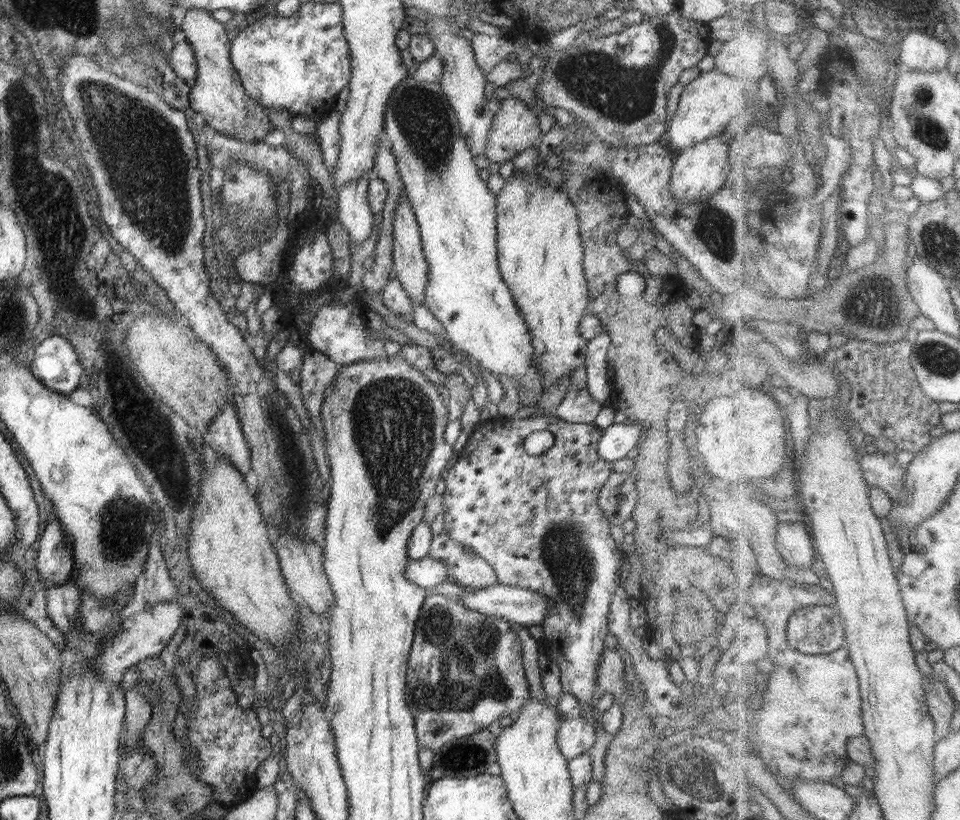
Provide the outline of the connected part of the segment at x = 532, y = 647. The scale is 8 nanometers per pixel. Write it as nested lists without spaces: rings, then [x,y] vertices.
[[[516,627],[516,632],[523,644],[522,662],[528,680],[530,696],[536,697],[536,699],[544,699],[547,694],[542,686],[540,668],[538,667],[539,637],[537,633],[531,631],[531,628]]]

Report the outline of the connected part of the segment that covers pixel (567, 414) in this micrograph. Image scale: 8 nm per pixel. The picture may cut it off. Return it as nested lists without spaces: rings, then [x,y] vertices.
[[[568,388],[558,405],[556,416],[571,423],[594,423],[602,404],[592,398],[588,389]]]

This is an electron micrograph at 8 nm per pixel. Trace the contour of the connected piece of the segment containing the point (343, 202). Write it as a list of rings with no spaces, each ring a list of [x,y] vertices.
[[[362,176],[356,182],[348,182],[344,188],[337,190],[338,192],[338,218],[342,226],[348,231],[350,248],[361,246],[374,228],[374,213],[369,208],[367,200],[367,189],[371,178],[369,176]]]

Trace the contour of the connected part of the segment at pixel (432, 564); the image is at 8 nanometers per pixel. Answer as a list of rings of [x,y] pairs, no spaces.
[[[430,556],[420,560],[409,559],[404,574],[408,580],[425,589],[432,589],[451,580],[446,564]]]

